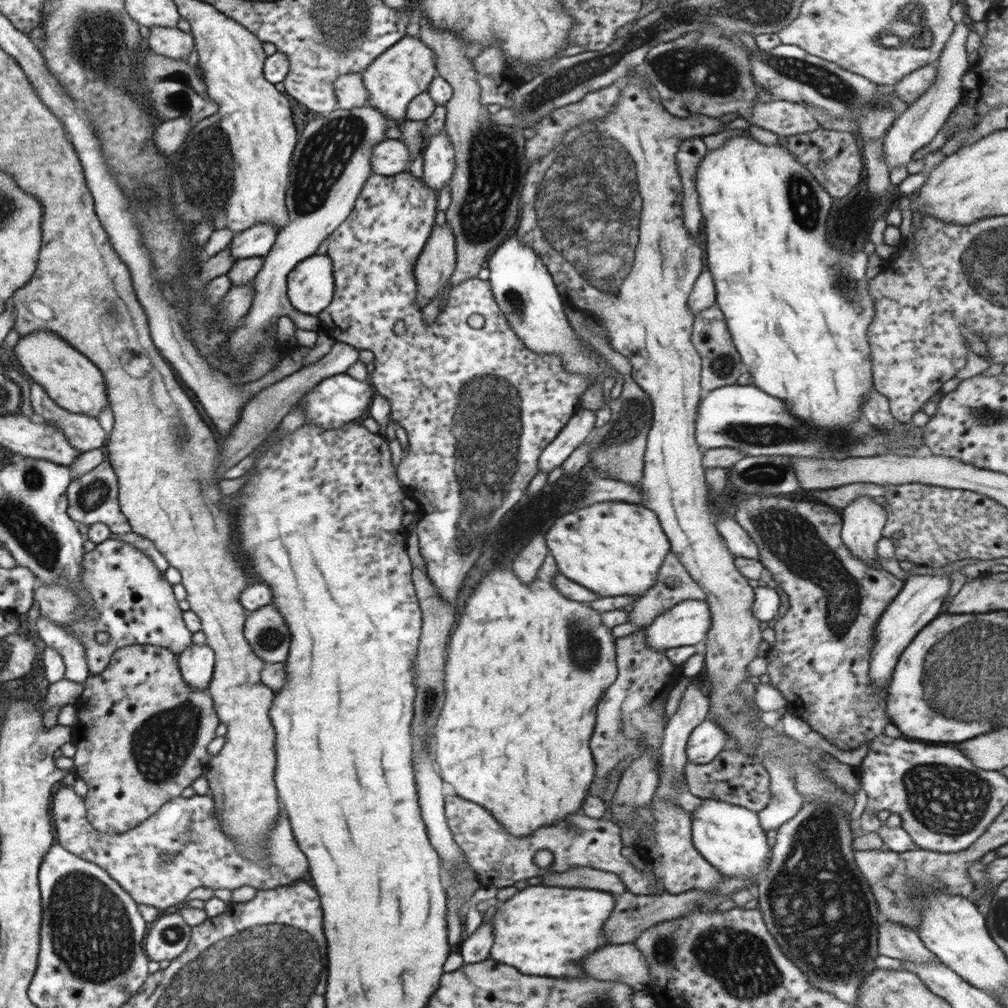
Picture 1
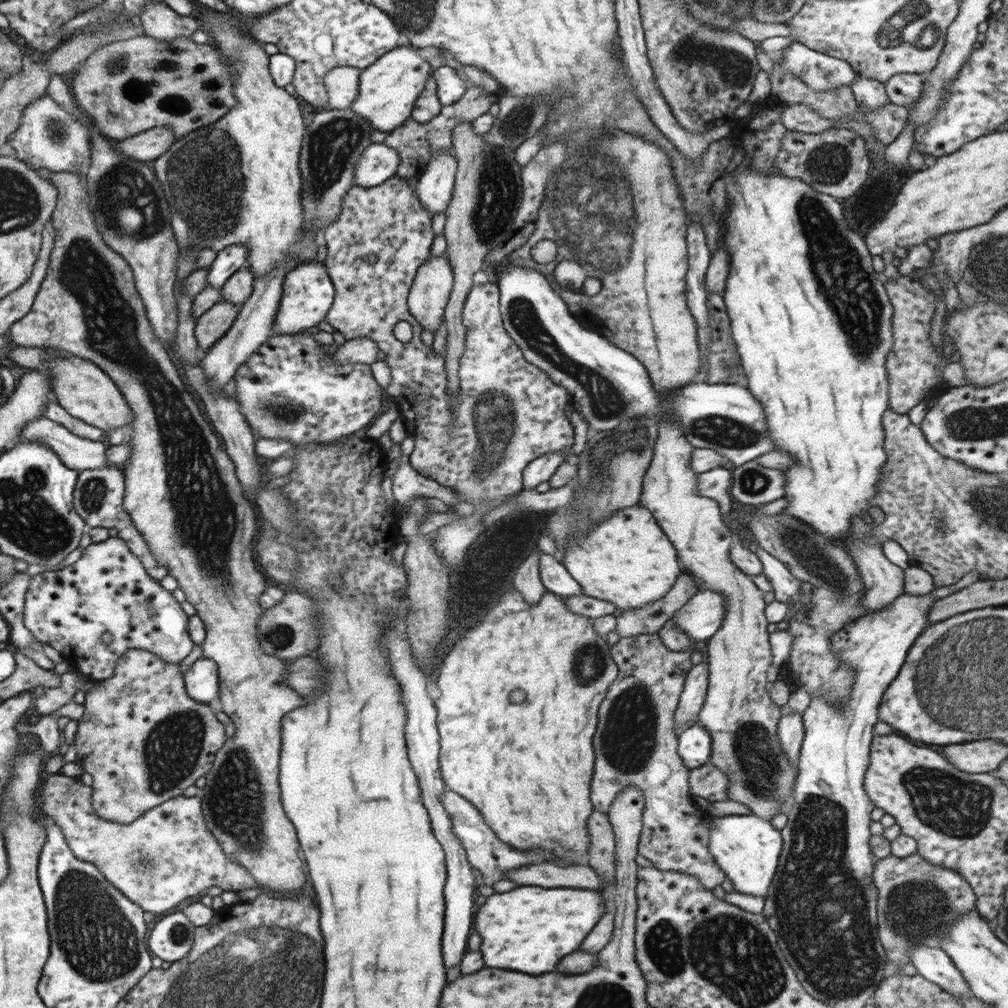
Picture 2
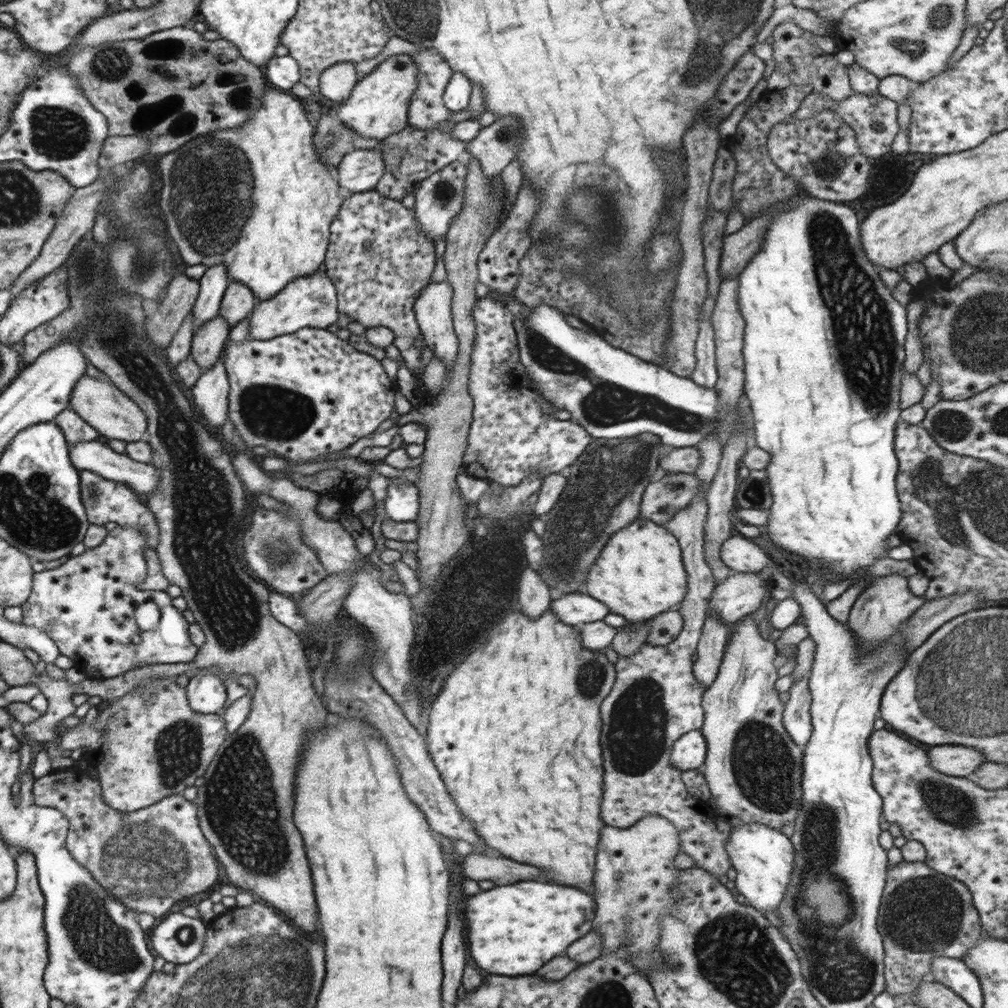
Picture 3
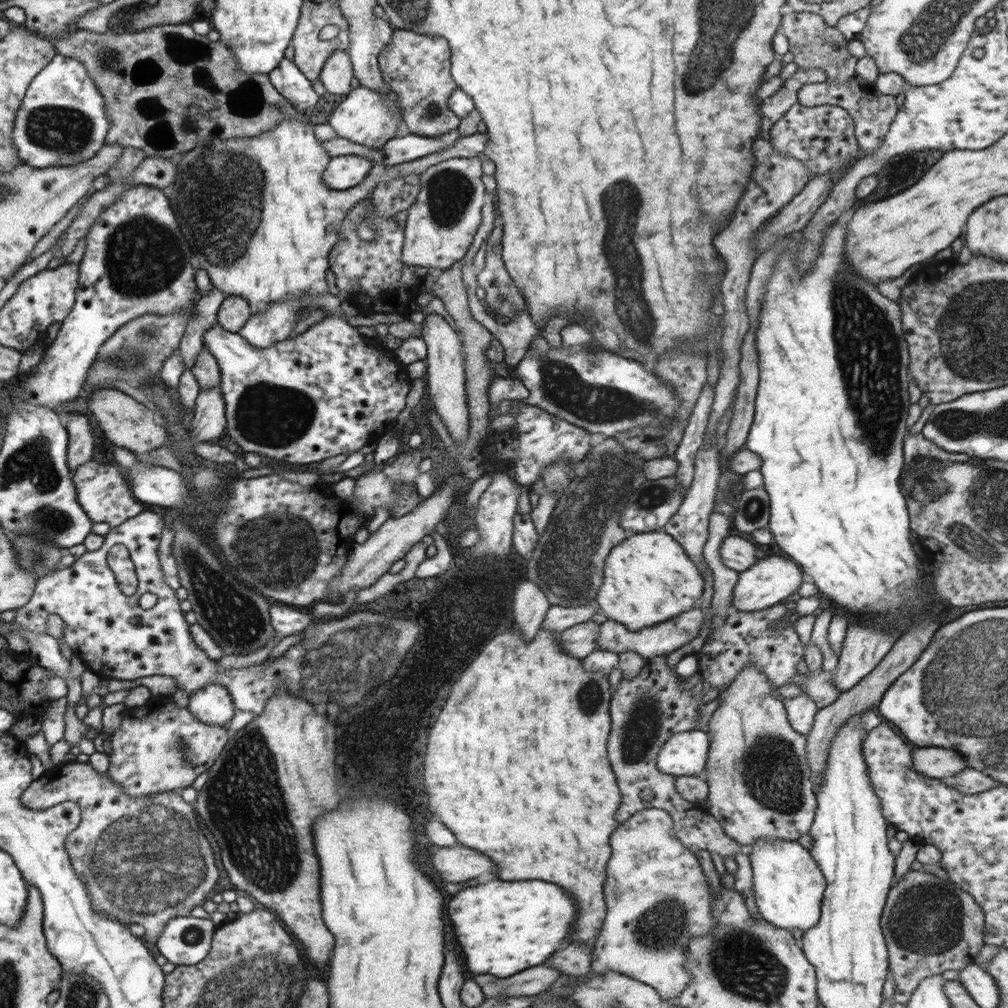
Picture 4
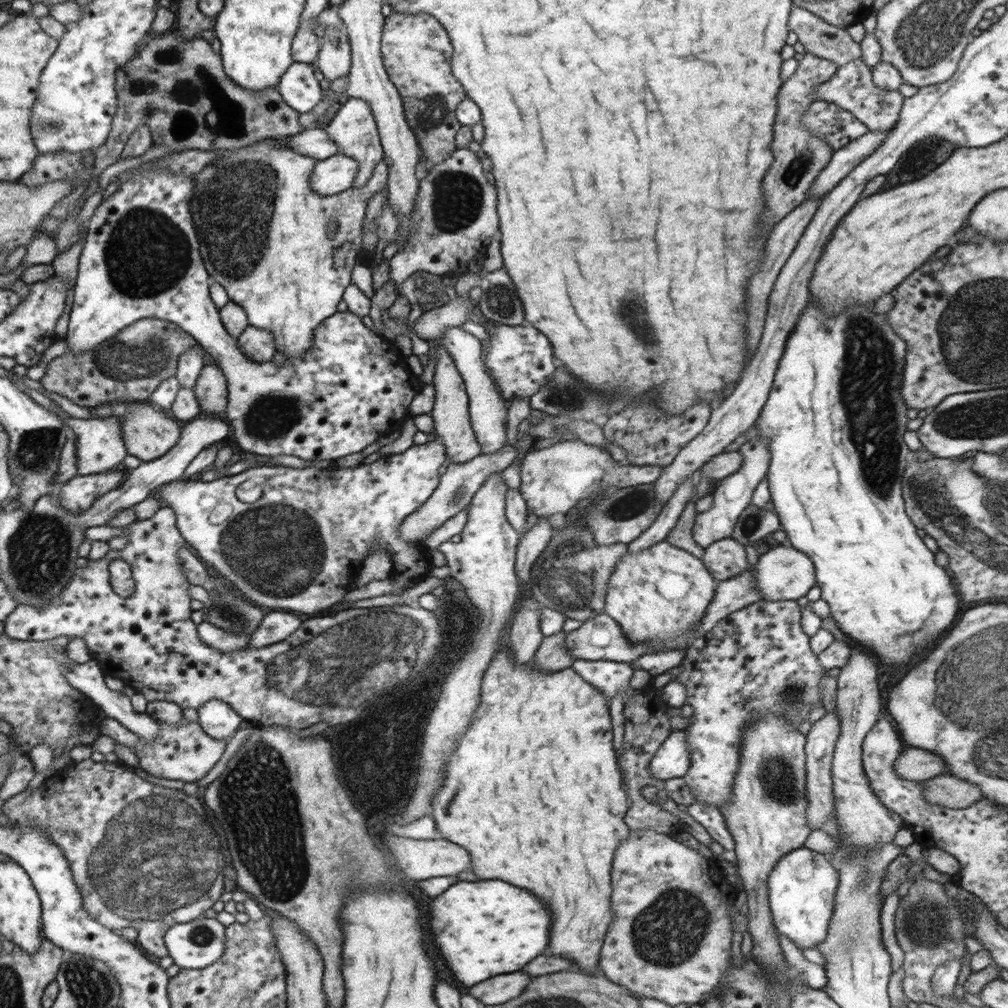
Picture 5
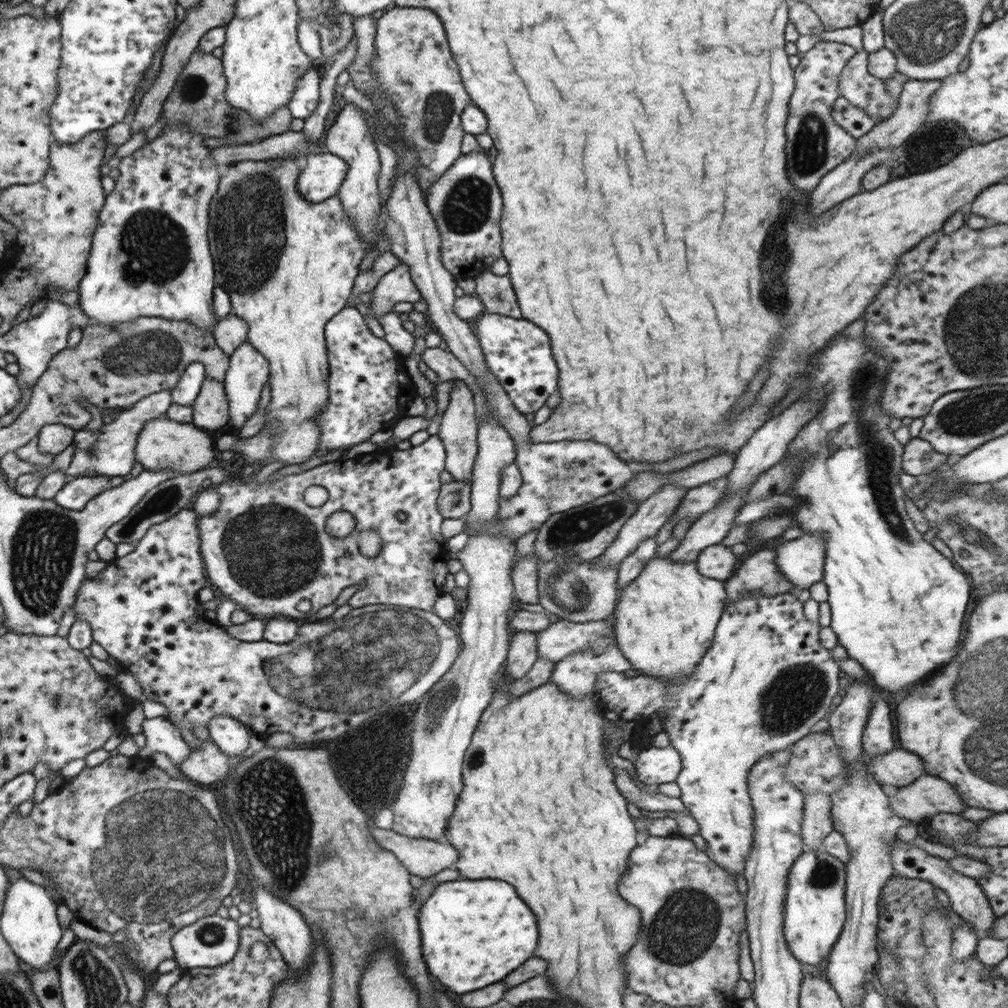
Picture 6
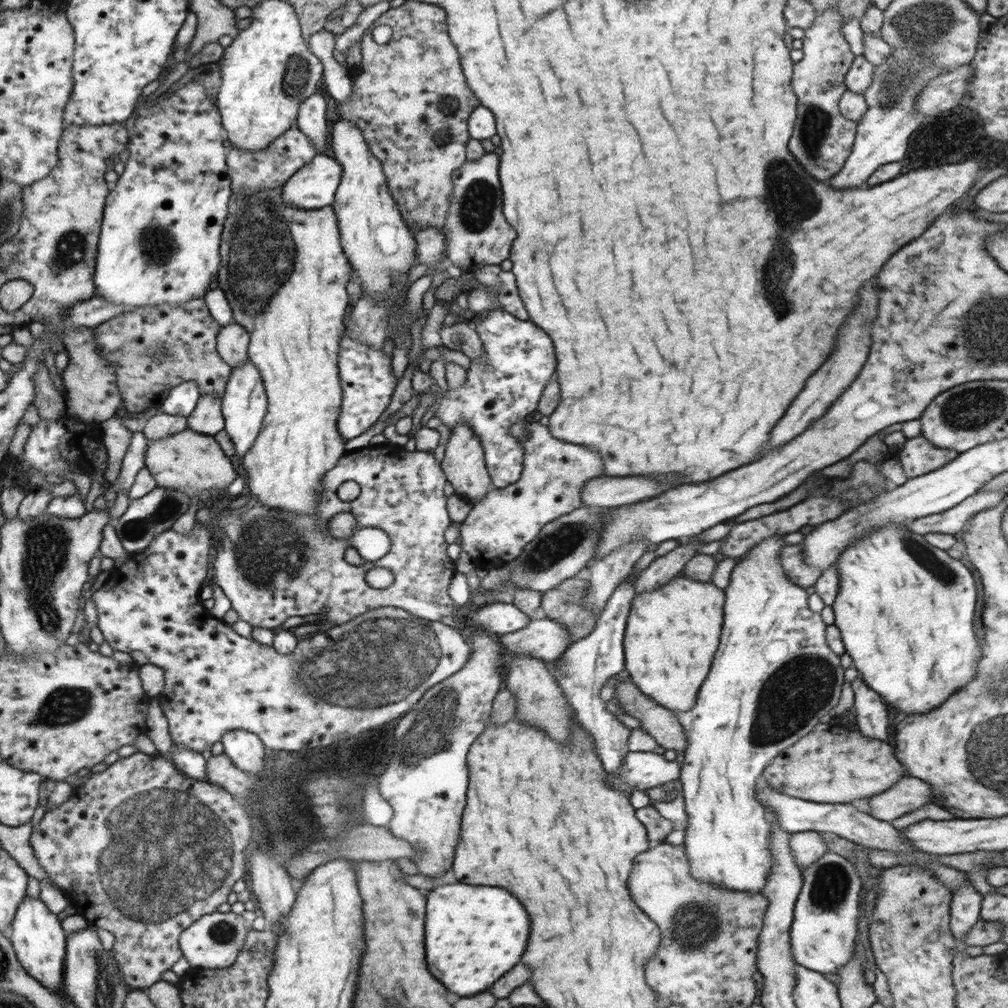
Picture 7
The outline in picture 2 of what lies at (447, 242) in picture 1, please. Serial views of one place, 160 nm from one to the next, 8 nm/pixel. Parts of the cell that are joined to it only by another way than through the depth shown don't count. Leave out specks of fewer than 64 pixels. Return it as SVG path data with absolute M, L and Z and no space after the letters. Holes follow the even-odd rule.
M446 254L432 255L418 268L407 296L410 314L422 328L438 330L453 290L454 272Z

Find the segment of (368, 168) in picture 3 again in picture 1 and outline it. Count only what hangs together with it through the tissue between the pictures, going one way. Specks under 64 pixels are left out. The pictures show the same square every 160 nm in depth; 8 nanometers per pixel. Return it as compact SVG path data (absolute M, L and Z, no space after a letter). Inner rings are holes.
M384 139L374 147L371 155L371 174L392 176L408 170L411 163L410 149L400 139Z

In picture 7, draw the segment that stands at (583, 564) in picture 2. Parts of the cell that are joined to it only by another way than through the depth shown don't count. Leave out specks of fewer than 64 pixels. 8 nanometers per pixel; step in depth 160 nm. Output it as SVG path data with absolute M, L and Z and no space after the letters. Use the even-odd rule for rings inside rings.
M680 573L674 576L666 586L658 588L658 590L650 590L638 593L632 601L631 609L625 626L623 636L623 651L625 652L625 670L630 674L631 681L648 697L654 699L660 706L667 708L670 711L687 711L690 710L696 702L698 689L704 682L706 675L711 667L711 662L719 645L722 625L723 625L723 606L725 603L725 590L716 588L710 582L696 582L690 580L688 576Z

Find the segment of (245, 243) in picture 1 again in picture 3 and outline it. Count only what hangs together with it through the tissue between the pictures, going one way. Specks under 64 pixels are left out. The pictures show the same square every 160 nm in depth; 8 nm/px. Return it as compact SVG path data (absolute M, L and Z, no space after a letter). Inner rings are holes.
M225 264L207 267L206 272L198 281L199 295L192 310L193 334L219 314L222 298L230 281L228 269Z

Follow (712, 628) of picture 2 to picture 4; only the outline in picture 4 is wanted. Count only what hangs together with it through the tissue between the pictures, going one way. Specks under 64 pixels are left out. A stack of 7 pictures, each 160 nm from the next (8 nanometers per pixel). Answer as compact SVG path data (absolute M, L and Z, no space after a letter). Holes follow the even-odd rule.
M772 555L756 561L752 567L739 574L733 590L732 608L742 612L764 610L788 598L798 591L804 582L804 572L798 563L789 557Z

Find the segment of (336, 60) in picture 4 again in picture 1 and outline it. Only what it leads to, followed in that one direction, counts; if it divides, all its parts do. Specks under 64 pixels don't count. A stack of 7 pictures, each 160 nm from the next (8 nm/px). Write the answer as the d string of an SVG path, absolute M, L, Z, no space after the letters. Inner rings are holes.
M361 73L343 74L334 81L334 94L338 108L352 110L367 107L368 90L365 87Z

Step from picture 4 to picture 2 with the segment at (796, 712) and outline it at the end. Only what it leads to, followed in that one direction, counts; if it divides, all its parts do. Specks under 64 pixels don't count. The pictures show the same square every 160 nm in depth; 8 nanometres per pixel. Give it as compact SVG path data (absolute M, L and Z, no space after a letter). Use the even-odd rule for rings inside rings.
M792 712L781 717L777 726L781 750L783 750L785 756L789 758L789 766L790 763L792 763L792 765L796 765L798 762L805 735L805 728L803 725L803 715Z

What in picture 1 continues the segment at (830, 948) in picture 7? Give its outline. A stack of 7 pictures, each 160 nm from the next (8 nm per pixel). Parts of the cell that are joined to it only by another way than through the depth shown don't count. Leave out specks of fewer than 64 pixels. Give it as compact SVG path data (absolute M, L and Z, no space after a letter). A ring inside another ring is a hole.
M703 799L692 817L694 848L724 877L761 880L770 860L771 850L766 842L766 830L759 824L757 812L726 801Z

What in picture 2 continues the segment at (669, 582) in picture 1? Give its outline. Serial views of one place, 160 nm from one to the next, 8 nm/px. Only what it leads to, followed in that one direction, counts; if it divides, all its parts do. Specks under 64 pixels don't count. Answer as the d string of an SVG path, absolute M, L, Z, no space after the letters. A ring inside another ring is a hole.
M684 574L674 584L671 592L634 611L624 611L617 618L615 632L622 638L639 634L656 634L671 616L692 598L696 592L692 580Z

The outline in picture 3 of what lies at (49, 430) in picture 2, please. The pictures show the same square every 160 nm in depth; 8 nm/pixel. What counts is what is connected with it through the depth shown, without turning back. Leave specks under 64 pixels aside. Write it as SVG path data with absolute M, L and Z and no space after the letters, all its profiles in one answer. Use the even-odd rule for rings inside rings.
M80 442L69 445L70 458L79 472L88 470L105 480L128 484L134 492L144 492L147 496L160 482L160 471L150 463L135 462L127 455L111 450L102 442Z

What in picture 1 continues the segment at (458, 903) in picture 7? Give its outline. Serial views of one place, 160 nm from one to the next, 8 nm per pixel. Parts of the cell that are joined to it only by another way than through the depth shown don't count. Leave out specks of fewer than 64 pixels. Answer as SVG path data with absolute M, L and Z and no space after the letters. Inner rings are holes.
M528 886L498 908L494 916L496 942L490 956L530 976L584 978L580 962L608 945L602 926L613 912L615 901L611 893L600 890Z

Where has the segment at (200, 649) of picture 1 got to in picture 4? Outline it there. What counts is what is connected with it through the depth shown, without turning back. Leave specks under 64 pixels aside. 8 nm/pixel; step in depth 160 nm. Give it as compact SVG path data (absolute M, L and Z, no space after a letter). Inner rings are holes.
M204 685L189 696L188 710L204 724L225 727L235 713L235 704L225 686Z

